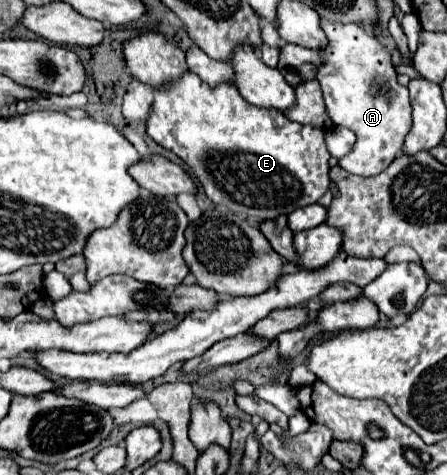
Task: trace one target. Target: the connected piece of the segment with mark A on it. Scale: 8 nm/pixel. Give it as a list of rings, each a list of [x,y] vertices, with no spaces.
[[[322,19],[328,35],[328,49],[322,53],[324,65],[316,79],[322,85],[326,111],[336,125],[344,125],[356,133],[354,149],[340,159],[340,167],[354,175],[370,177],[382,173],[402,151],[404,139],[412,129],[412,107],[408,87],[396,81],[390,53],[376,35],[354,23],[332,23]]]

